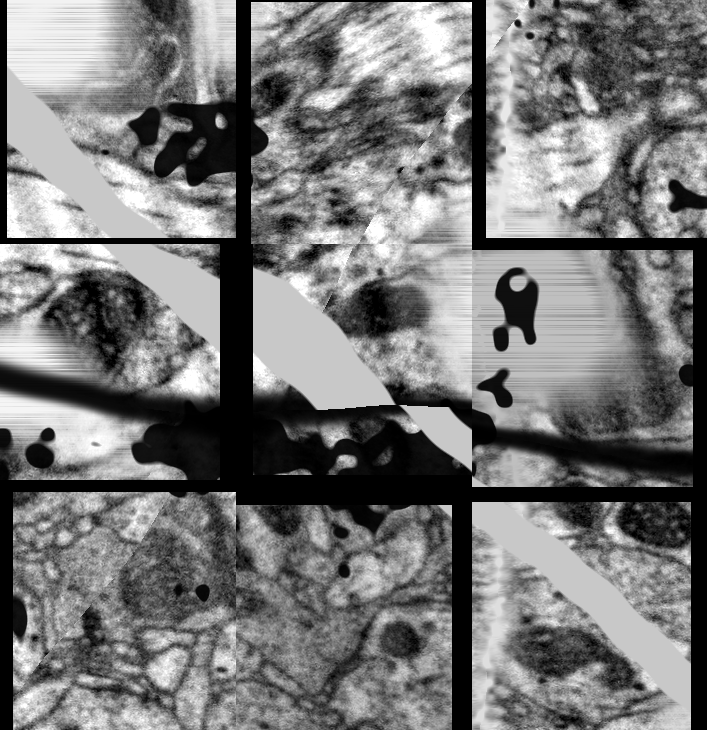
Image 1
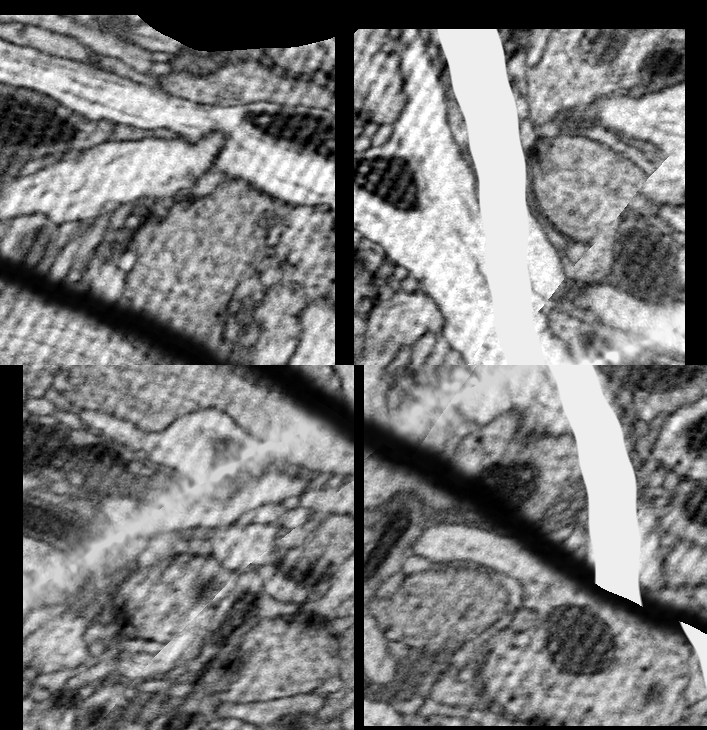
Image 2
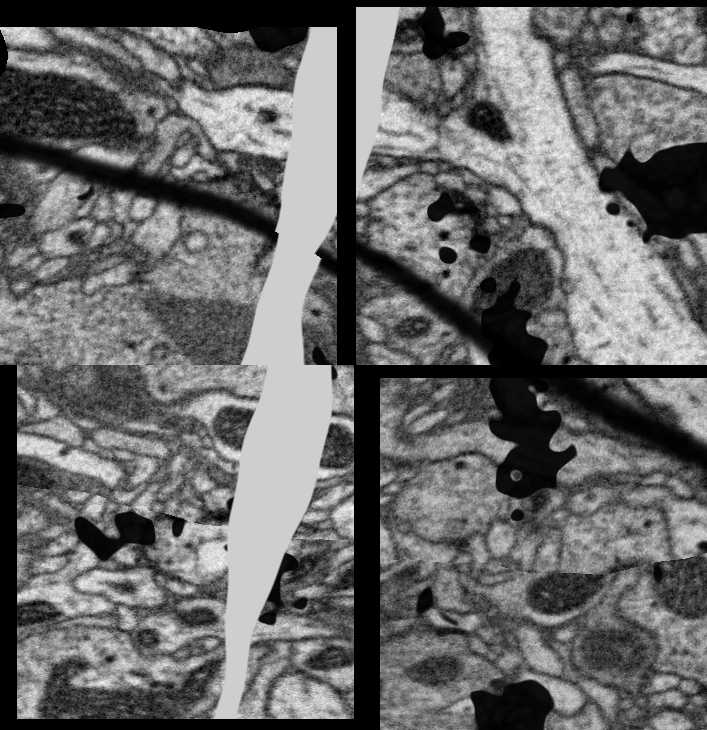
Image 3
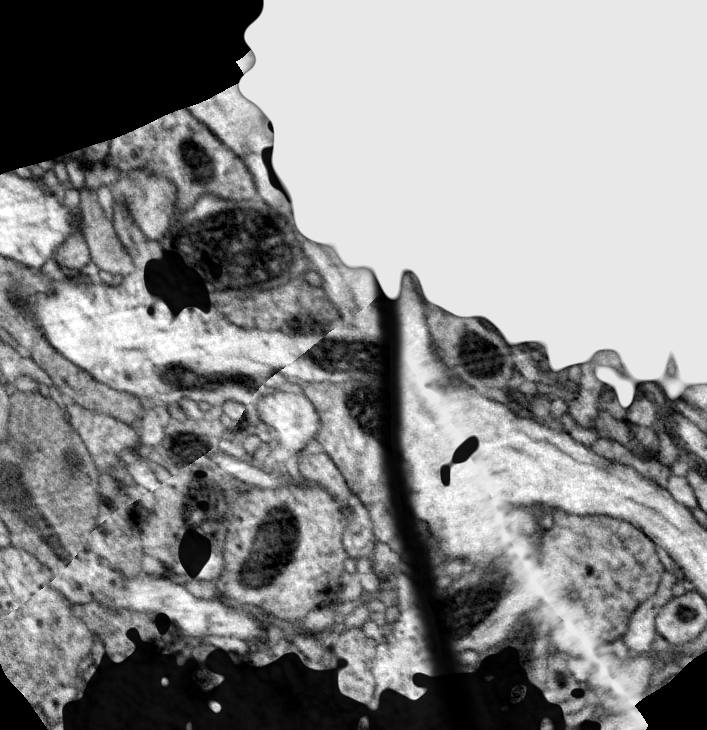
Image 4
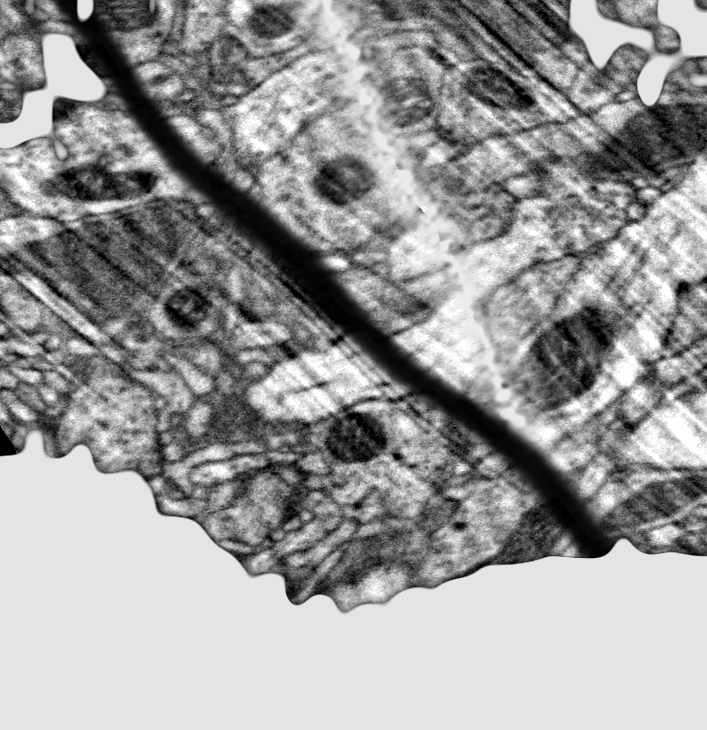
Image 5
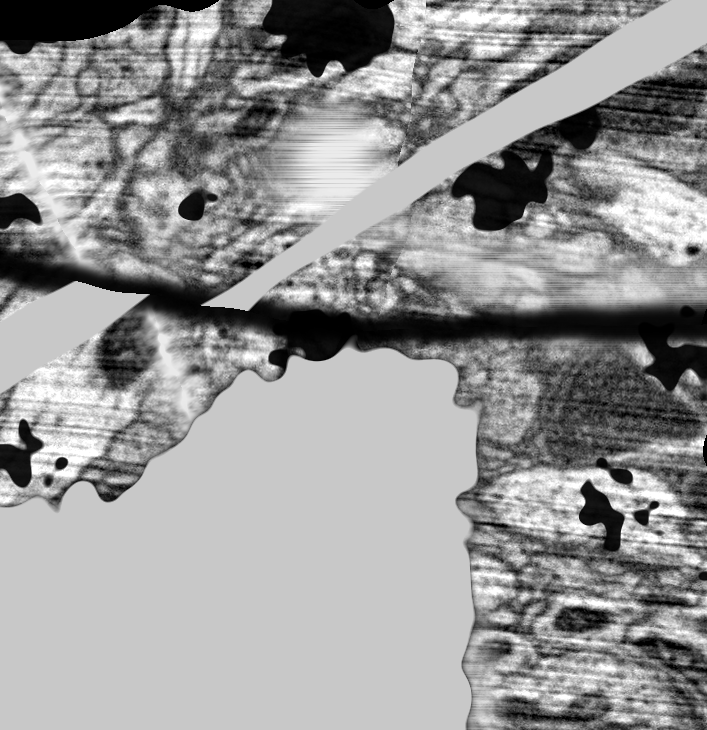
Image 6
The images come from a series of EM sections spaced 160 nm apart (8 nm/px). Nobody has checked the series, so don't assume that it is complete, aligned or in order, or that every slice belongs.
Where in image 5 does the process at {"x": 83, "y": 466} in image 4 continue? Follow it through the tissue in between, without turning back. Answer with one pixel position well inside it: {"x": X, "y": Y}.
{"x": 543, "y": 20}

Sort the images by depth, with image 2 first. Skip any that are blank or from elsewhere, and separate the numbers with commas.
2, 3, 6, 5, 1, 4

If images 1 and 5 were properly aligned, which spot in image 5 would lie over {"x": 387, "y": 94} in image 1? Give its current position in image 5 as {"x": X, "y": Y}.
{"x": 438, "y": 525}

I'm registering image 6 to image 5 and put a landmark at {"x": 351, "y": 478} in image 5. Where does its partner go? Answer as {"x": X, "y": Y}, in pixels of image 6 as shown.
{"x": 335, "y": 295}

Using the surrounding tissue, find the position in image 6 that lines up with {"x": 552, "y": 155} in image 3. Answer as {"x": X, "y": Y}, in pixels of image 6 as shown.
{"x": 150, "y": 207}

